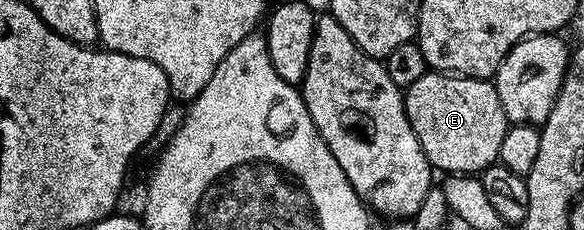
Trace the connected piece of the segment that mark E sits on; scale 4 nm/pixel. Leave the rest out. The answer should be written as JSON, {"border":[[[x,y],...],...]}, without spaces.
{"border":[[[427,71],[419,79],[415,79],[415,83],[411,83],[409,89],[404,90],[405,98],[405,114],[411,123],[411,127],[415,131],[415,135],[419,139],[419,143],[423,147],[423,151],[427,155],[430,166],[434,170],[440,171],[445,175],[480,175],[490,165],[498,164],[501,148],[503,147],[503,135],[511,128],[511,123],[506,119],[503,111],[503,103],[499,103],[499,95],[497,94],[497,86],[492,80],[482,79],[480,77],[462,77],[460,75],[446,75],[440,71]]]}

